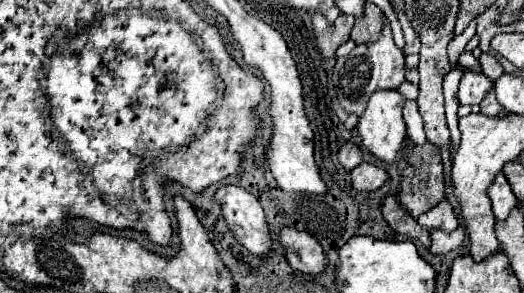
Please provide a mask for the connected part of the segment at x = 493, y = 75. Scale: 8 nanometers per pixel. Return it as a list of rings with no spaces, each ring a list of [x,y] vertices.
[[[481,53],[479,63],[481,63],[481,67],[483,67],[483,73],[485,73],[491,81],[497,81],[497,77],[501,77],[501,75],[503,75],[503,67],[501,67],[501,65],[497,63],[497,59],[495,59],[495,57],[491,57],[491,55]]]

